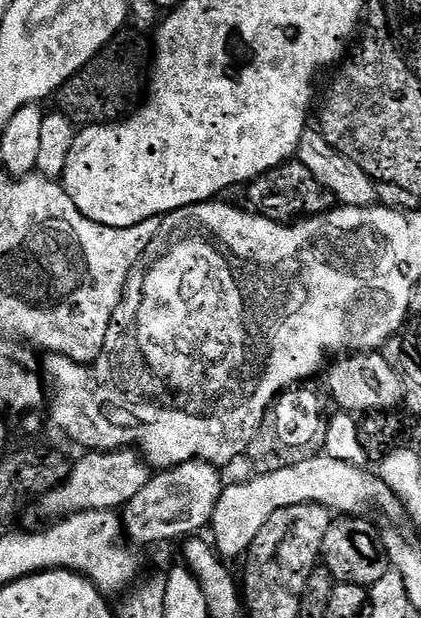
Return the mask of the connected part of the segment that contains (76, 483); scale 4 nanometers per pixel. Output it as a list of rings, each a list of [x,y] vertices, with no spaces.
[[[134,449],[122,451],[87,451],[74,460],[71,475],[41,501],[41,508],[51,517],[66,517],[82,511],[123,509],[150,481],[153,471],[146,459]]]

